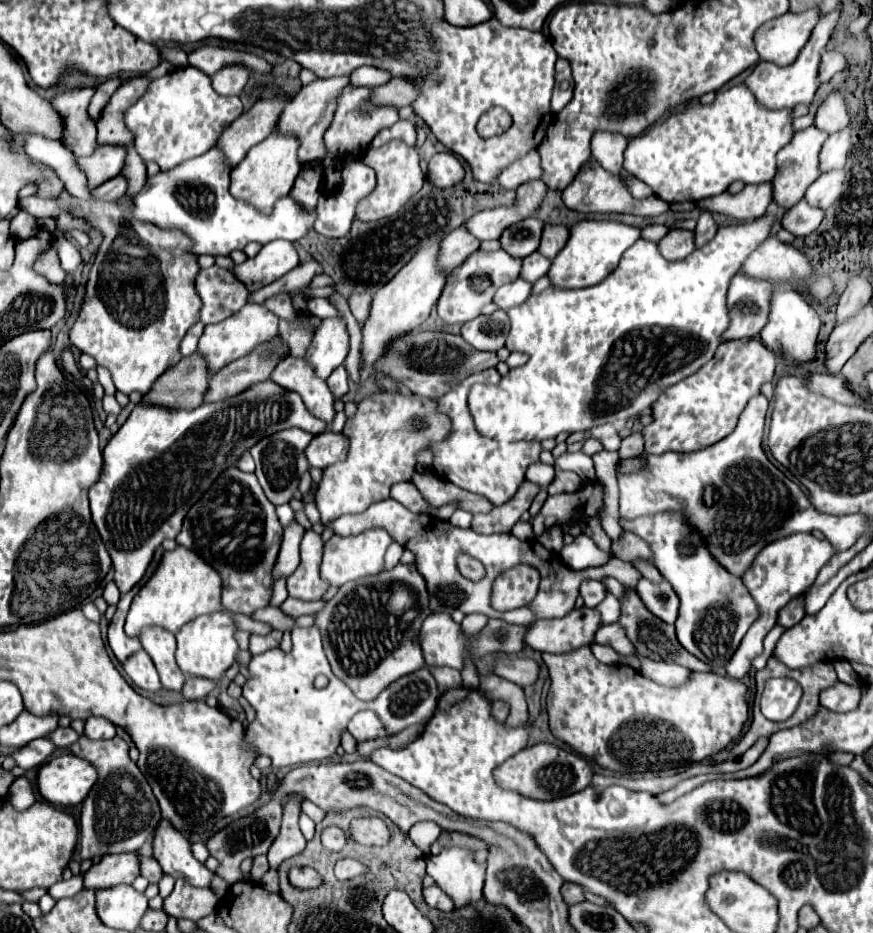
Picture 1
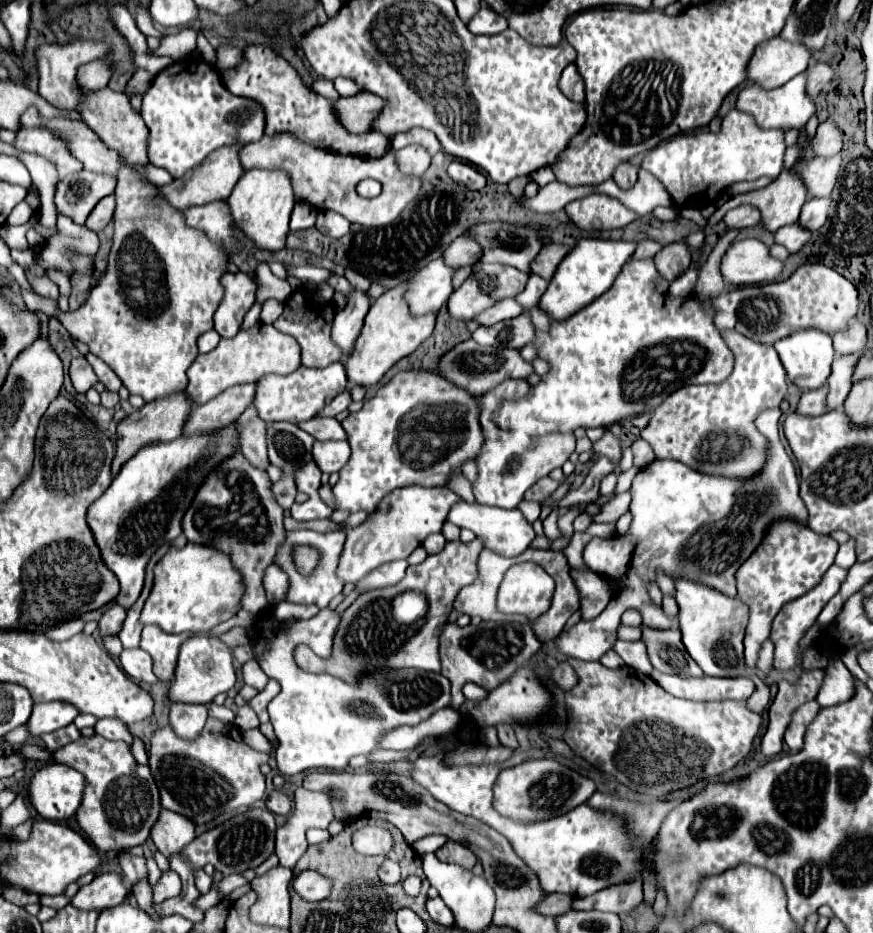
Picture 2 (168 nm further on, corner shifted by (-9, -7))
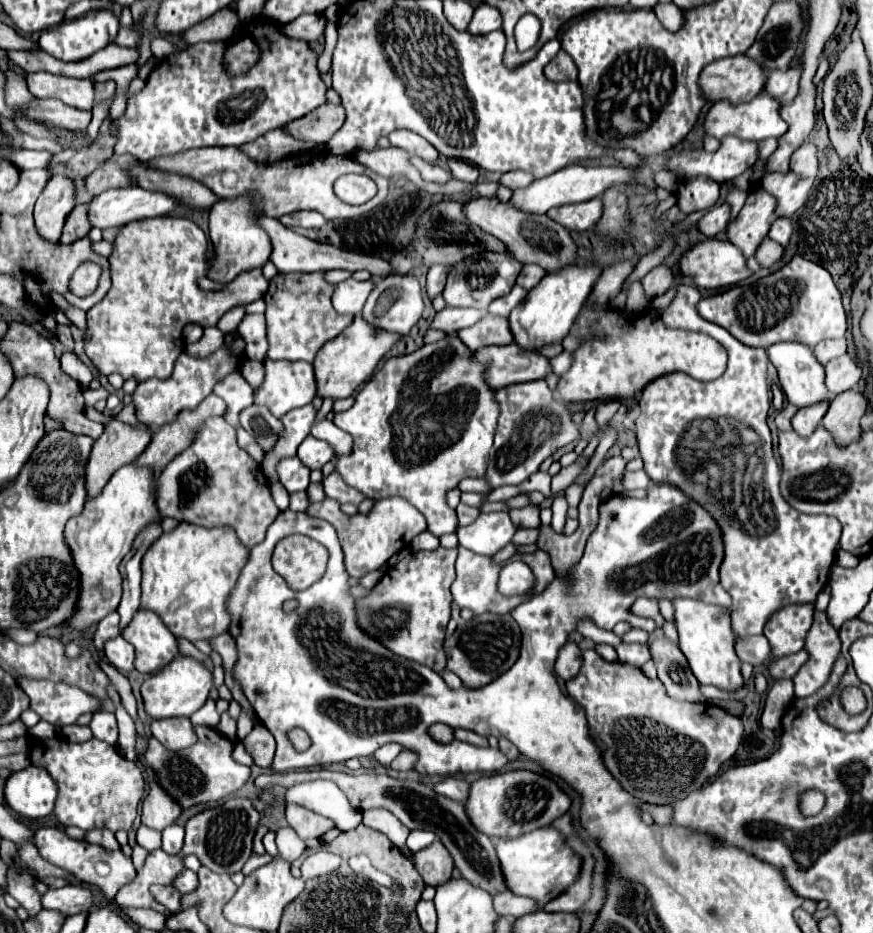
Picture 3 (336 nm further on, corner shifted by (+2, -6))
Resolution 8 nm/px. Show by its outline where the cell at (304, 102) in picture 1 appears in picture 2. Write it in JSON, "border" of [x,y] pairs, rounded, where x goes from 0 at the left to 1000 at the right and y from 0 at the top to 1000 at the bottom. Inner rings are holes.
{"border":[[[302,145],[293,153],[282,153],[273,162],[275,177],[279,183],[284,181],[321,181],[332,188],[337,213],[339,218],[353,218],[362,224],[378,224],[394,230],[401,239],[410,239],[417,243],[440,243],[449,239],[458,226],[477,213],[481,205],[481,192],[470,188],[458,188],[451,166],[442,164],[435,170],[394,170],[392,166],[380,166],[376,162],[367,162],[353,153],[344,153],[337,145]],[[419,190],[431,190],[438,196],[438,207],[431,213],[417,213],[408,207],[410,194]]]}

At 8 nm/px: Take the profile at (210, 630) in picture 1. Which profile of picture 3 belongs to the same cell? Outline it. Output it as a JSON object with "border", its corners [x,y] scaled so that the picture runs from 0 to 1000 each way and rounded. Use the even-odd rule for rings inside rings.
{"border":[[[205,701],[187,718],[182,718],[180,722],[175,722],[173,727],[168,727],[164,731],[162,746],[166,750],[166,763],[178,772],[198,770],[198,767],[216,770],[221,763],[226,763],[235,755],[242,735],[244,735],[244,720],[237,718],[233,710],[228,710],[219,703]]]}

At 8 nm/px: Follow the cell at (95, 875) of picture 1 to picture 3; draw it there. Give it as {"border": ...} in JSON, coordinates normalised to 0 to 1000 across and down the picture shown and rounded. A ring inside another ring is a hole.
{"border":[[[79,947],[68,954],[56,954],[54,958],[47,960],[47,967],[56,975],[72,977],[77,982],[90,980],[90,977],[102,977],[109,971],[109,958],[104,952],[95,947]]]}

